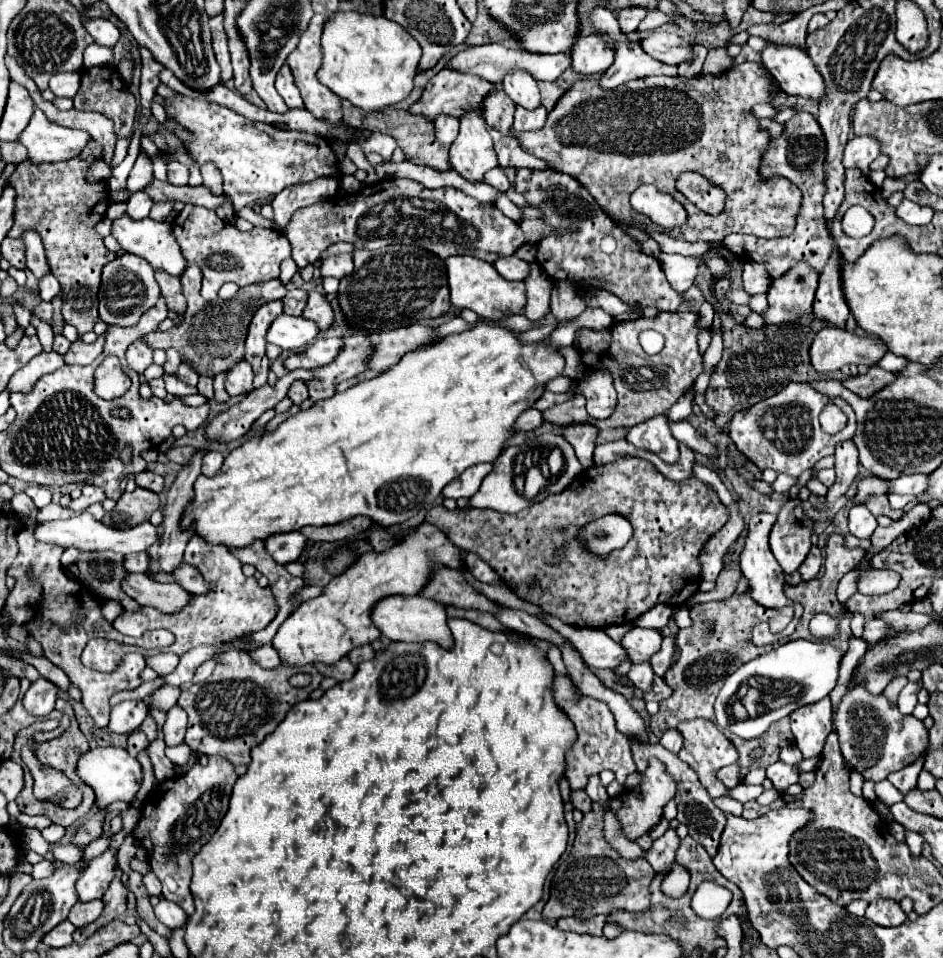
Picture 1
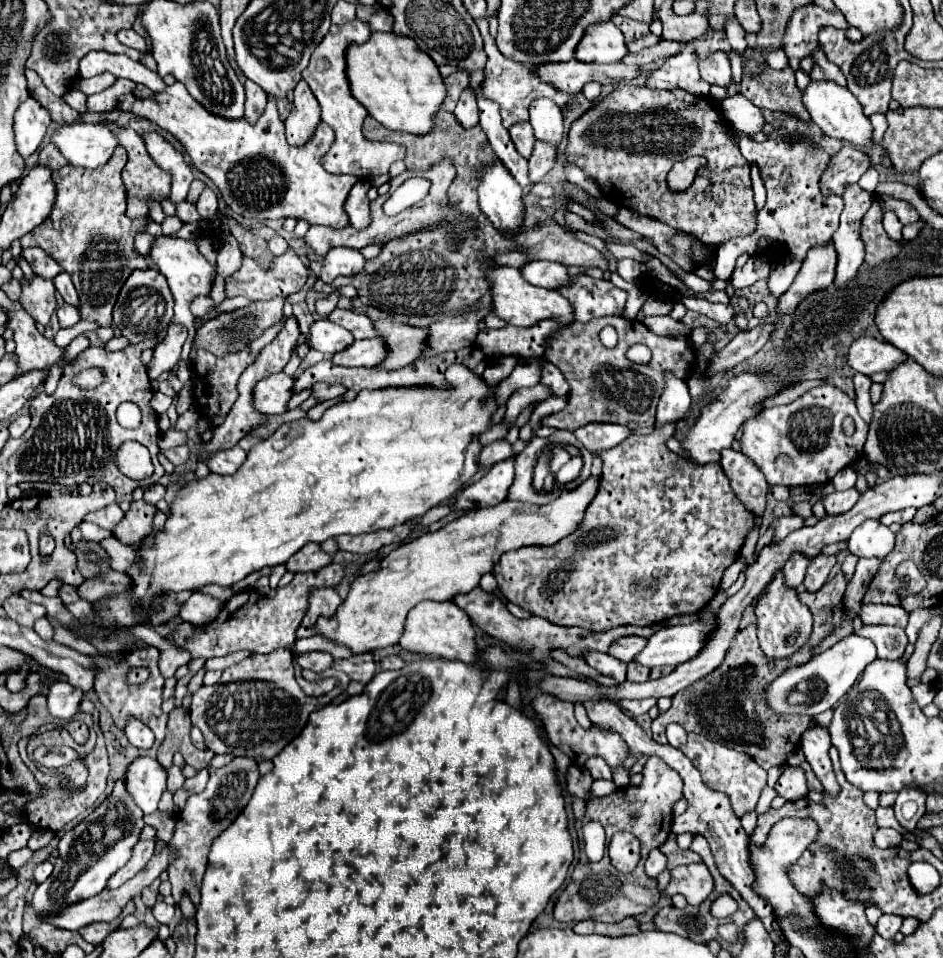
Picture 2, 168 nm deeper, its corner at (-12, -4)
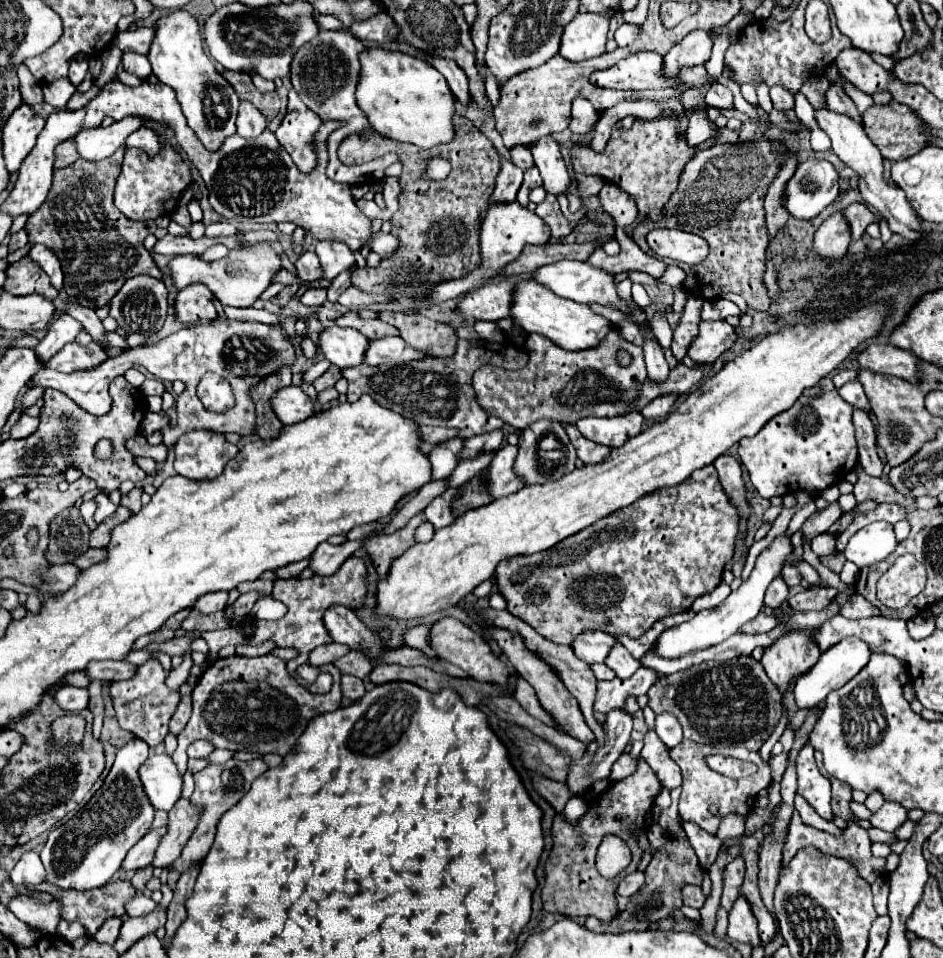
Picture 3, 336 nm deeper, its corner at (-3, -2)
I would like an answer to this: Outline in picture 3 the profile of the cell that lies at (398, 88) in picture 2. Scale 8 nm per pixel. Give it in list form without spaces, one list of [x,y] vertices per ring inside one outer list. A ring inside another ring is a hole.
[[[383,49],[361,53],[357,105],[363,109],[373,129],[393,141],[413,143],[419,149],[453,141],[455,97],[445,77],[419,57]]]

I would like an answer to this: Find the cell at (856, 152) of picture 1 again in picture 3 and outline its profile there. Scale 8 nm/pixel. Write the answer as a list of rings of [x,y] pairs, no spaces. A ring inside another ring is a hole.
[[[807,159],[807,161],[799,161],[795,175],[787,181],[785,185],[785,209],[793,219],[813,219],[817,217],[825,207],[829,207],[837,193],[839,193],[839,175],[835,171],[835,167],[825,161],[825,159]]]

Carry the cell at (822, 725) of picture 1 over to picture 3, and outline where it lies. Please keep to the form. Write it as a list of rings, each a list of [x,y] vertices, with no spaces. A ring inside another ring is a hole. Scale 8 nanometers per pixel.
[[[805,745],[797,757],[797,793],[819,813],[819,817],[833,821],[831,783],[819,773],[811,745]]]

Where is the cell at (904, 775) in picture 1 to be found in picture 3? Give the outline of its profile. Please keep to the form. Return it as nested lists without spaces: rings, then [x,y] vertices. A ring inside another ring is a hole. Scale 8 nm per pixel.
[[[887,801],[887,803],[883,803],[883,807],[877,813],[873,813],[869,817],[869,823],[877,829],[893,833],[897,827],[903,825],[905,819],[907,819],[907,811],[901,805]]]

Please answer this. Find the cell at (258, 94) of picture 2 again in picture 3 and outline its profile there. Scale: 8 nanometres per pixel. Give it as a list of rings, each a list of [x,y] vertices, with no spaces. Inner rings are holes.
[[[241,101],[239,117],[237,117],[237,133],[245,139],[253,139],[253,137],[259,137],[259,133],[265,131],[265,127],[267,127],[267,121],[259,113],[259,109],[249,101]]]

